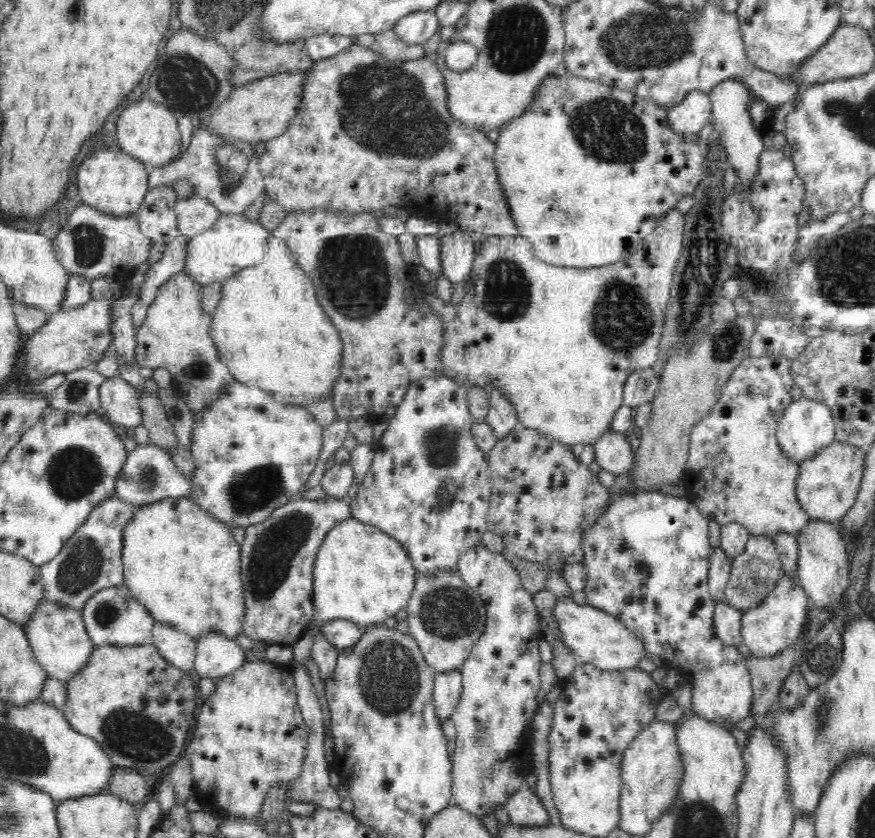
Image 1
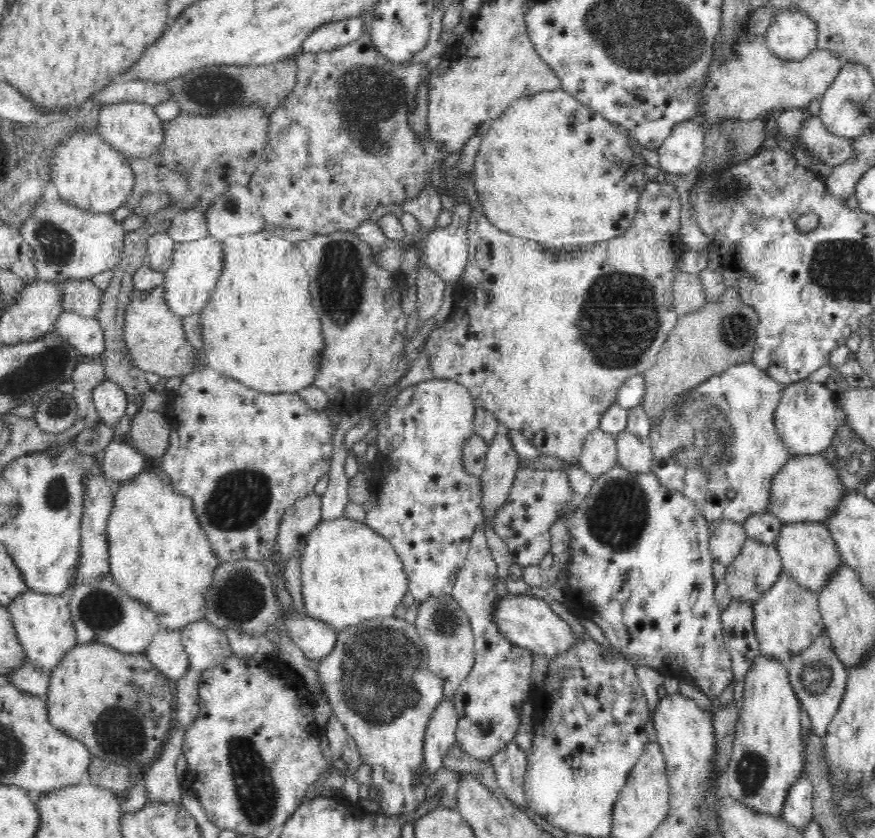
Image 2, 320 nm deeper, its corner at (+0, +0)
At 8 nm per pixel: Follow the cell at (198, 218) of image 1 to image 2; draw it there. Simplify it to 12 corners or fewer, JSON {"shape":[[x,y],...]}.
{"shape":[[180,211],[166,232],[176,244],[208,237],[207,218]]}

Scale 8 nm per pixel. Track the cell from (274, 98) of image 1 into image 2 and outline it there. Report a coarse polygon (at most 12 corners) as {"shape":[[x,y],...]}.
{"shape":[[257,104],[163,122],[149,159],[129,159],[125,206],[206,216],[249,186],[268,142]]}

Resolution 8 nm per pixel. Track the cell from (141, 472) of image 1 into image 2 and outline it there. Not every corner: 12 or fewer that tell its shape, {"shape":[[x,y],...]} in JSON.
{"shape":[[117,439],[104,449],[106,480],[116,486],[145,471],[146,458]]}

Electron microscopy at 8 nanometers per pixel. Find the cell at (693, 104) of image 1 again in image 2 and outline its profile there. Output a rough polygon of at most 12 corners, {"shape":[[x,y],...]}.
{"shape":[[701,116],[678,122],[657,153],[665,174],[692,175],[706,152]]}

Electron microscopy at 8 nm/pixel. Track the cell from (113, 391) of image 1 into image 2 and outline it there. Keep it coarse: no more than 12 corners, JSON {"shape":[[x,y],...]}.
{"shape":[[105,378],[91,395],[100,422],[114,428],[129,401]]}

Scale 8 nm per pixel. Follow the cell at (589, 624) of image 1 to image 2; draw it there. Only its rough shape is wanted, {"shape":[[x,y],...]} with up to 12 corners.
{"shape":[[505,595],[493,621],[512,644],[565,653],[577,637],[544,599]]}

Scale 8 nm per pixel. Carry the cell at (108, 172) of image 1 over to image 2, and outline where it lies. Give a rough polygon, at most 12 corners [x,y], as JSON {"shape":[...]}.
{"shape":[[98,133],[56,145],[62,201],[118,213],[135,183],[129,159]]}

